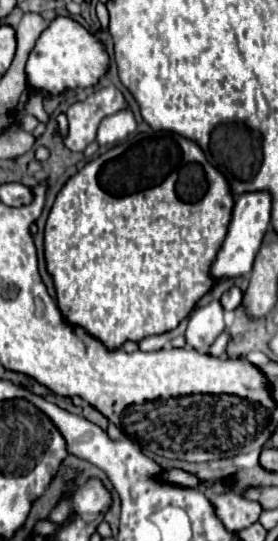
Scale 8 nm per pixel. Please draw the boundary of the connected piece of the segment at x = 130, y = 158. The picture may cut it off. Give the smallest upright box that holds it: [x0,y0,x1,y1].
[43,133,233,351]

